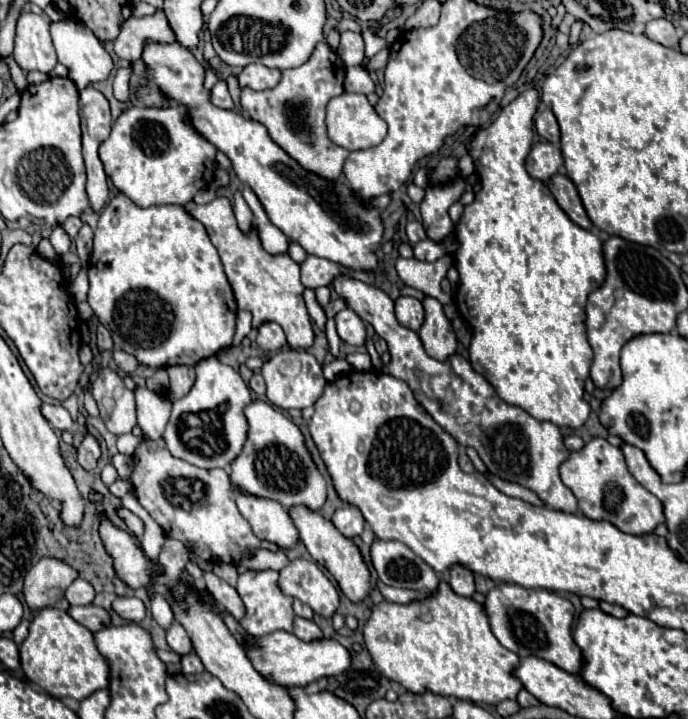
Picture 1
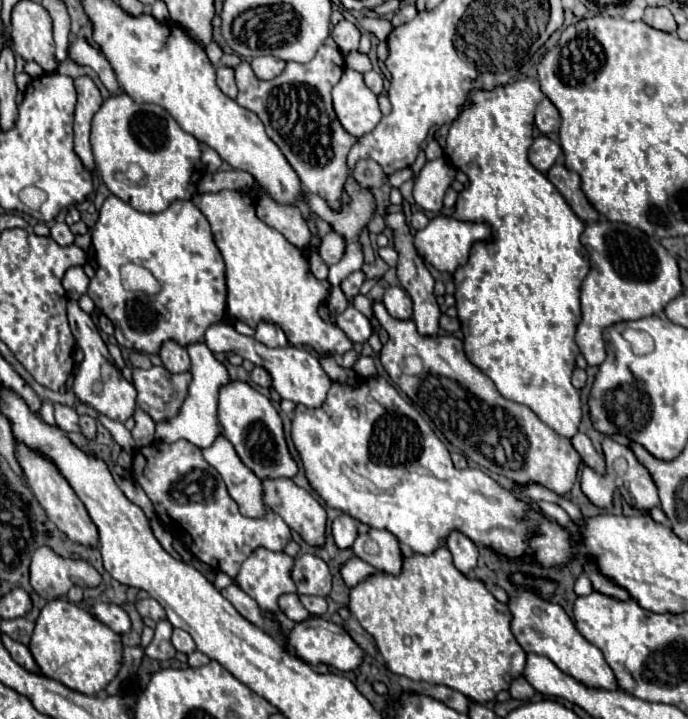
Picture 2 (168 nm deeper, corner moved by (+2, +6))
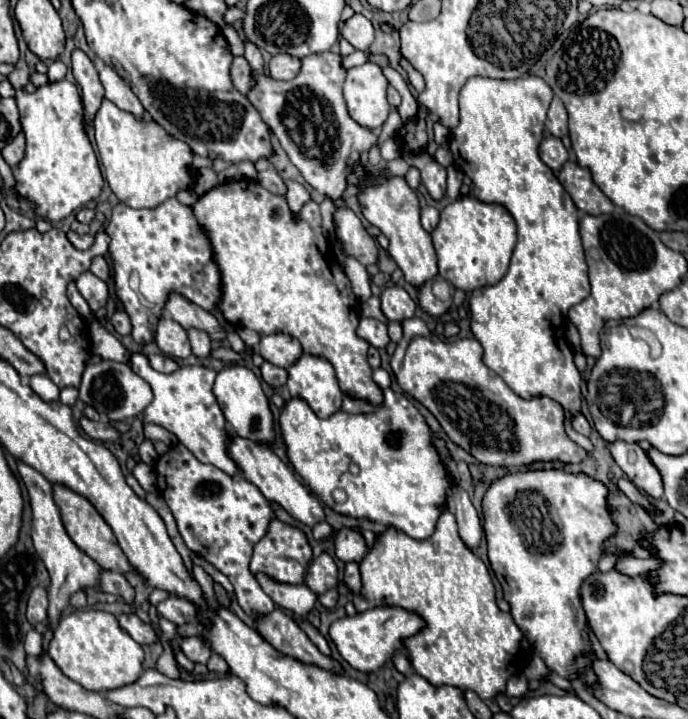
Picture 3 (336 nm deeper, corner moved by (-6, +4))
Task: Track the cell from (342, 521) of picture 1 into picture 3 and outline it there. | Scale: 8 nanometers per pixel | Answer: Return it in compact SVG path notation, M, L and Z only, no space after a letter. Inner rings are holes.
M343 527L337 531L335 549L337 549L335 555L345 563L349 563L349 561L359 563L367 553L367 545L365 545L365 539L361 537L361 533L353 531L349 527Z

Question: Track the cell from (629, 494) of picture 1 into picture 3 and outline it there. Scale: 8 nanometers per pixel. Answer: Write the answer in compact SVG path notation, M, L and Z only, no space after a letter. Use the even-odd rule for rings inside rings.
M615 441L611 443L611 455L617 461L617 465L625 471L629 481L633 481L635 487L639 487L645 495L653 499L659 499L663 495L661 475L637 443Z

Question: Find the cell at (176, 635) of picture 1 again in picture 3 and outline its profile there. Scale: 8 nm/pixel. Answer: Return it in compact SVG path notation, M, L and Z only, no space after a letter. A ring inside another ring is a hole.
M197 637L181 639L181 649L187 655L187 659L191 659L193 663L207 663L211 657L211 649Z

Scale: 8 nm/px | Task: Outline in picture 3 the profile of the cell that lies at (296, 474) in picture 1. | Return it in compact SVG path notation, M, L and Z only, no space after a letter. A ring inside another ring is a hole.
M225 365L213 383L213 395L219 401L219 407L231 427L231 431L235 431L239 437L247 437L253 439L257 443L269 443L273 441L275 433L273 433L273 413L269 409L269 401L261 389L259 379L255 377L255 373L249 367L243 365Z

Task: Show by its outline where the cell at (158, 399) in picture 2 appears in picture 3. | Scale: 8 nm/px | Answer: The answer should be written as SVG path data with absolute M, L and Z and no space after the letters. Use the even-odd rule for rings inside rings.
M143 351L129 353L129 365L153 389L153 401L143 411L145 423L161 425L167 431L175 433L177 439L201 463L211 463L229 475L239 473L239 467L235 465L235 461L227 453L227 447L229 447L227 421L223 417L223 411L219 409L219 403L215 401L215 395L211 393L211 385L213 385L213 379L217 375L213 369L203 367L203 365L187 365L187 367L181 367L179 371L175 371L171 375L165 375L165 373L155 371L149 365L149 359Z

